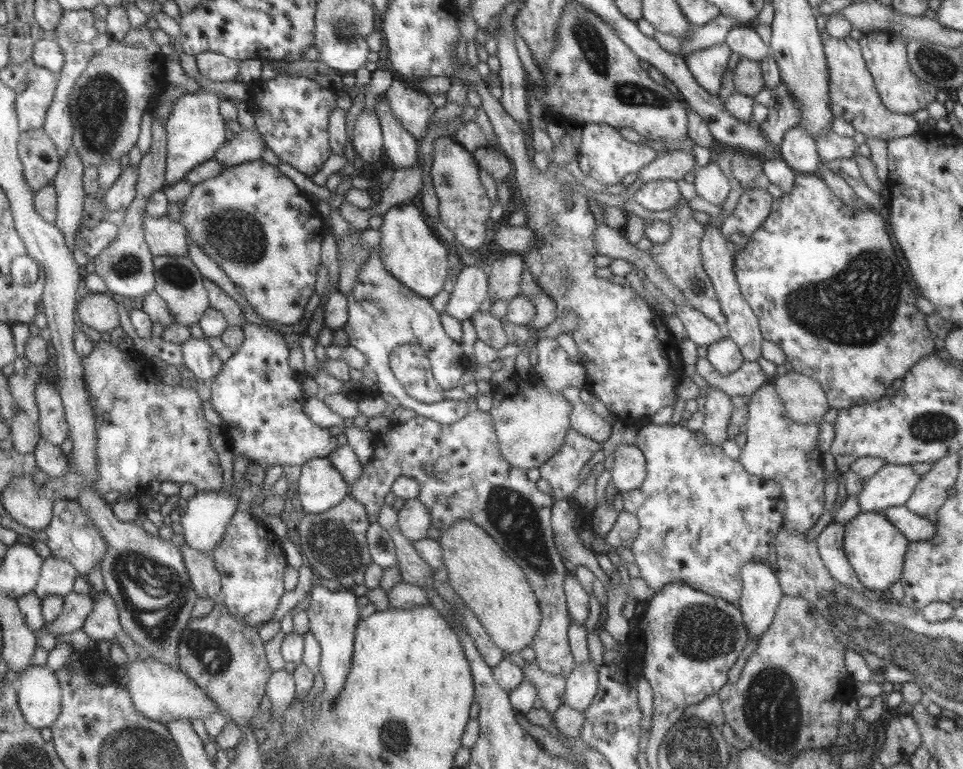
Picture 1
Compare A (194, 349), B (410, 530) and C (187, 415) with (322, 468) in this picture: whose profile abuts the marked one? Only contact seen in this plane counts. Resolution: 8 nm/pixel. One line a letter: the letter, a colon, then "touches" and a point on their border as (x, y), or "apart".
A: apart
B: apart
C: apart

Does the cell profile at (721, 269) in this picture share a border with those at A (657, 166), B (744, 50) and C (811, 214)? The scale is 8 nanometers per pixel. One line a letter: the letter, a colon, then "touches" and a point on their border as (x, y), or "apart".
A: apart
B: apart
C: touches (744, 299)

